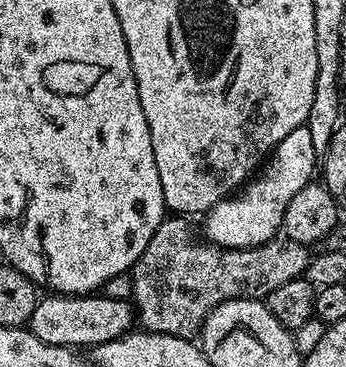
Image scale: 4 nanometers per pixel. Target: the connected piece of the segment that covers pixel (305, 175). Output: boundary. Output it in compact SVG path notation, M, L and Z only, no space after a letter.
M307 127L285 134L285 138L275 147L258 175L242 191L228 196L205 213L206 239L222 248L256 248L276 239L280 235L289 202L293 202L297 190L312 183L314 176L311 175L314 172L316 175L317 153Z

